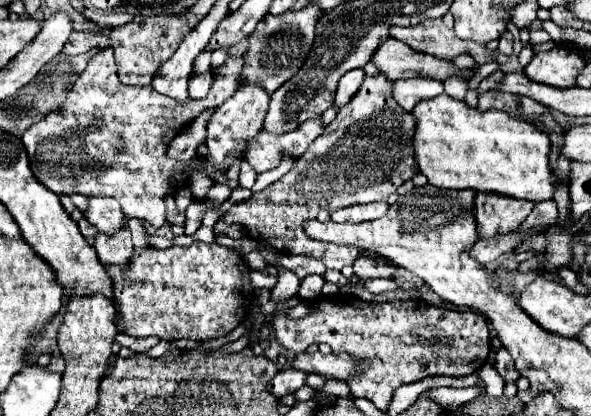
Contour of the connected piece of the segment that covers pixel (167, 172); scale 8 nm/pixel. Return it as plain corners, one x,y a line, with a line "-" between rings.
103,48
89,60
85,72
67,94
65,104
23,134
31,170
55,194
79,192
83,196
111,196
119,200
127,218
145,220
155,228
169,226
165,200
169,194
175,194
173,190
189,188
191,170
197,160
213,182
227,184
227,174
211,168
207,158
179,162
167,156
167,148
205,108
223,104
223,100
239,90
239,72
243,72
243,54
227,56
225,64
213,68
215,80
207,98
179,102
153,88
123,86
117,78
111,48

